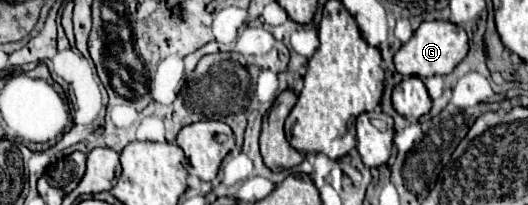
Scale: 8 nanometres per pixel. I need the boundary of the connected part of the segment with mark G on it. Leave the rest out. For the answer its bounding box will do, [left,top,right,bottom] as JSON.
[394,20,468,78]

